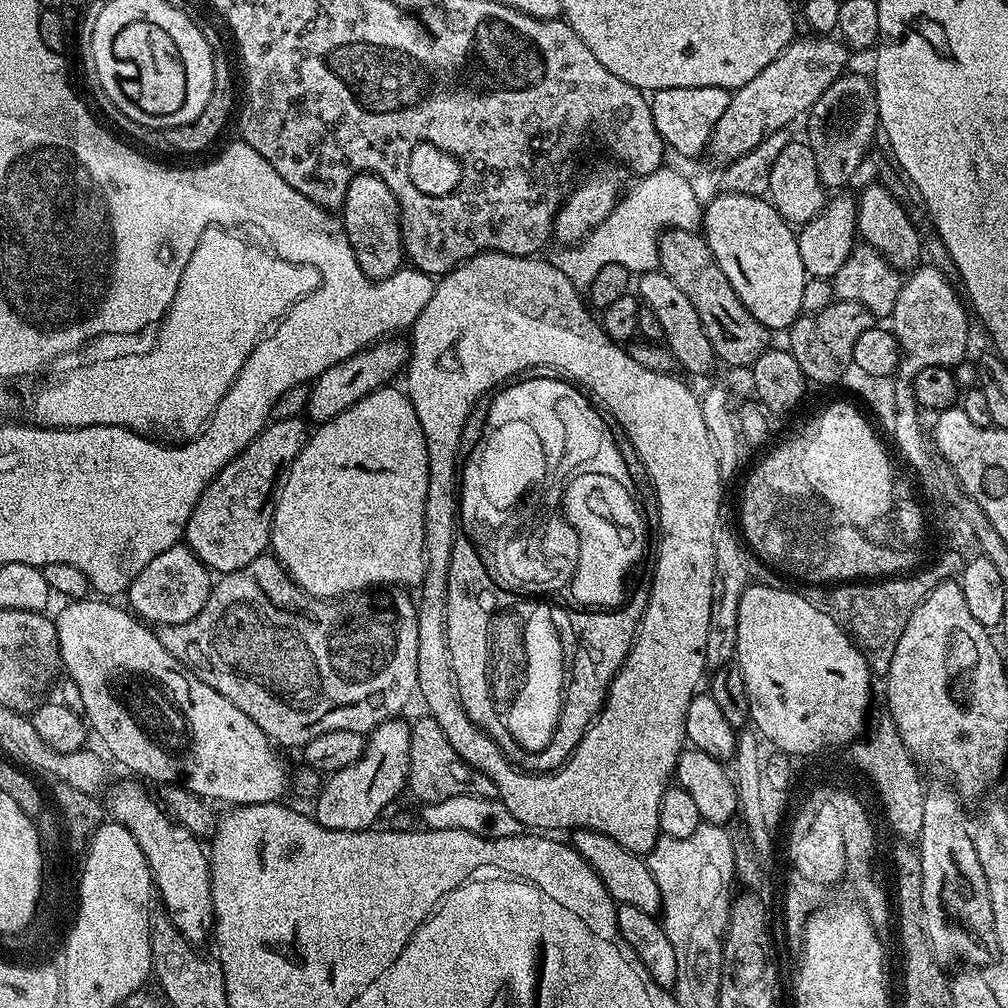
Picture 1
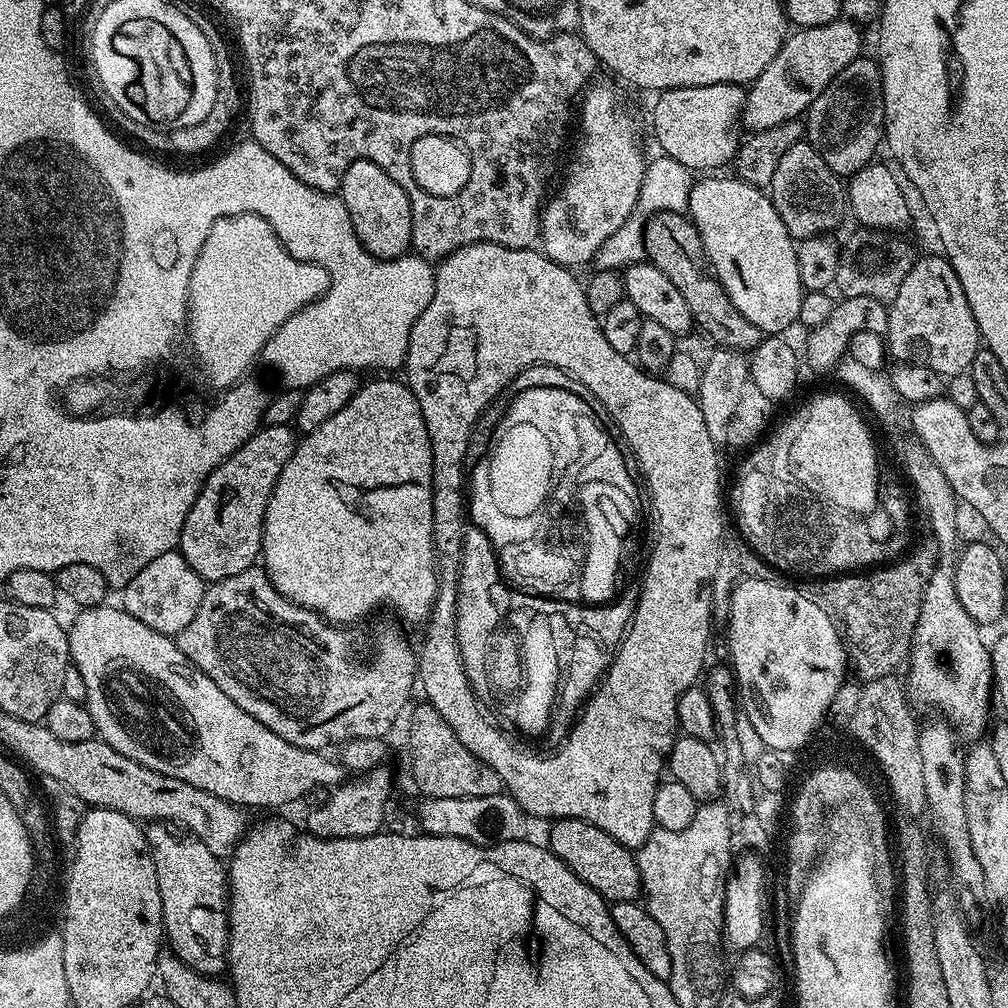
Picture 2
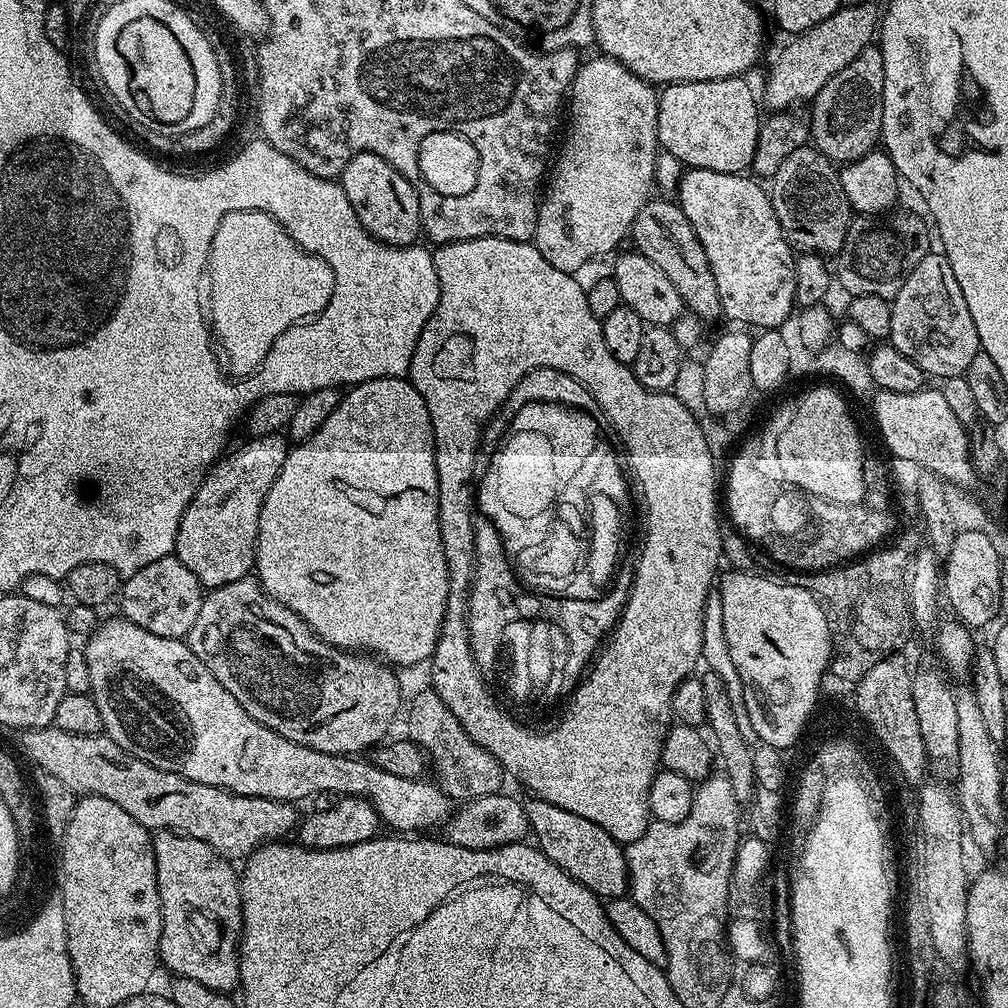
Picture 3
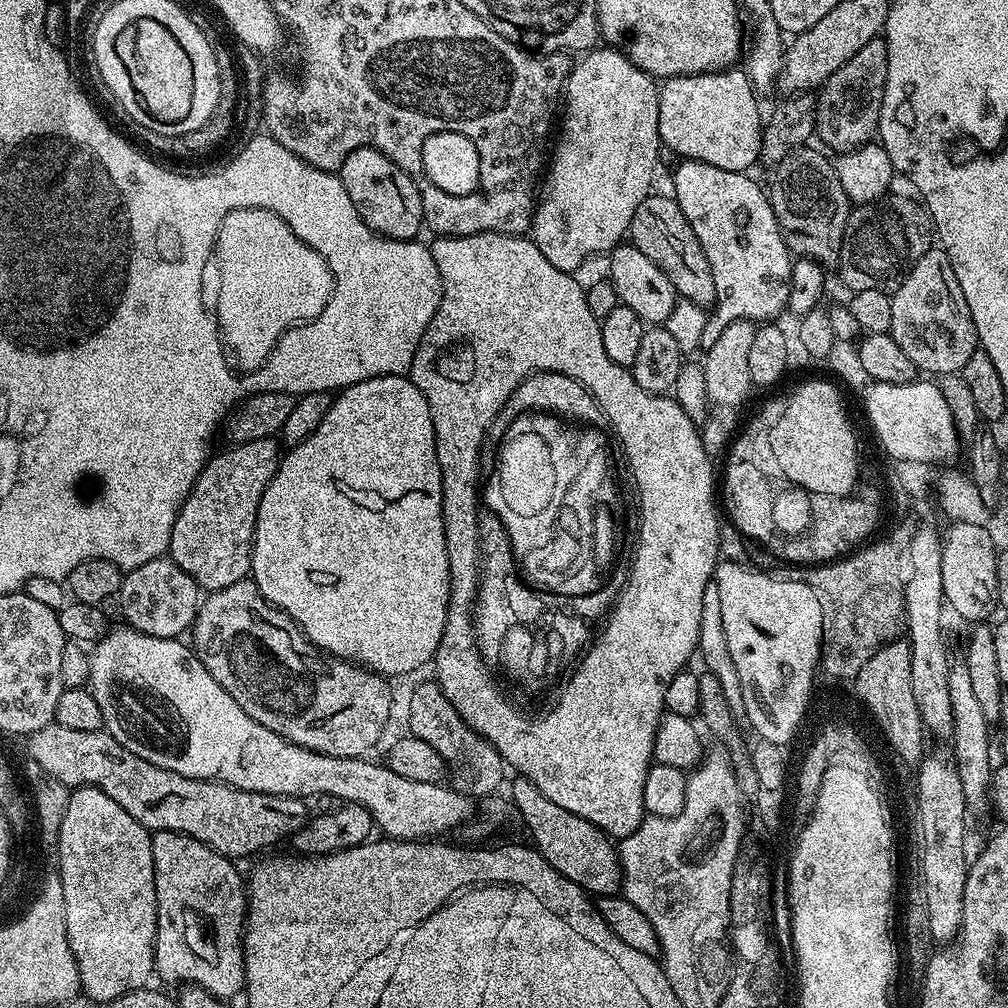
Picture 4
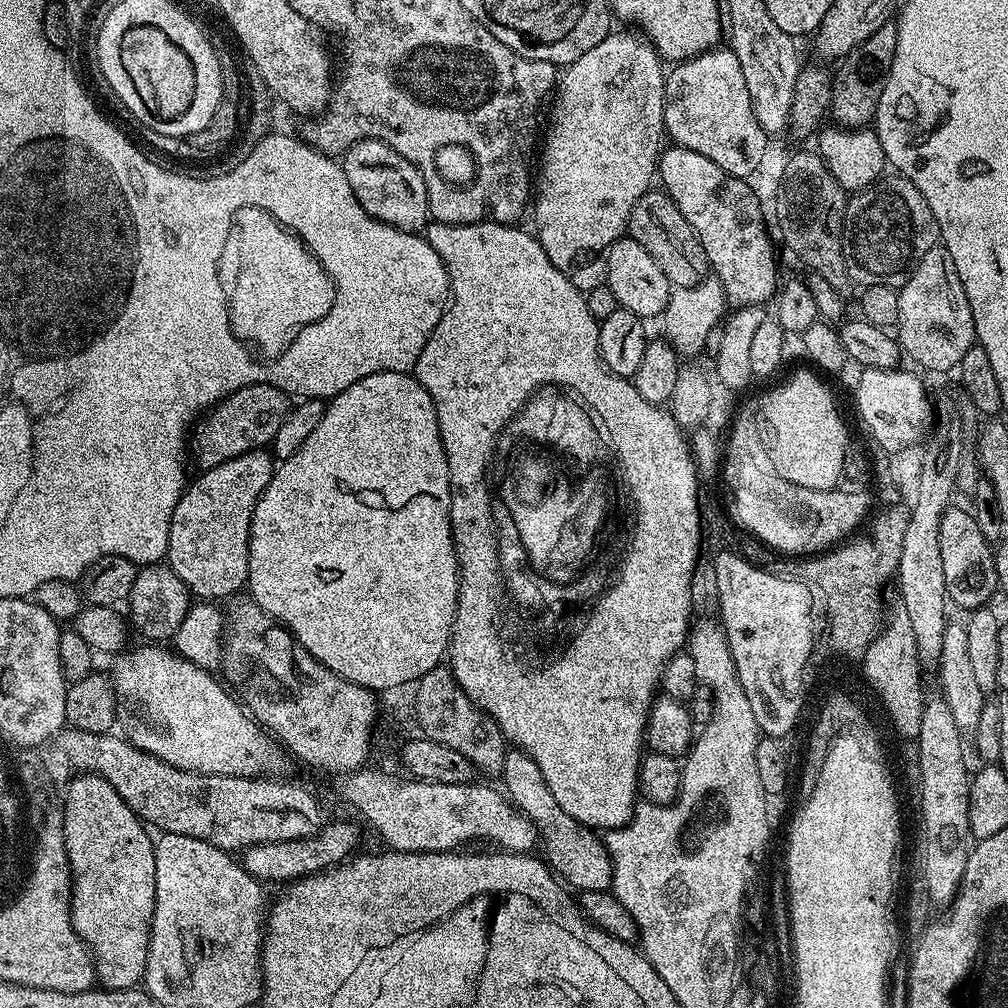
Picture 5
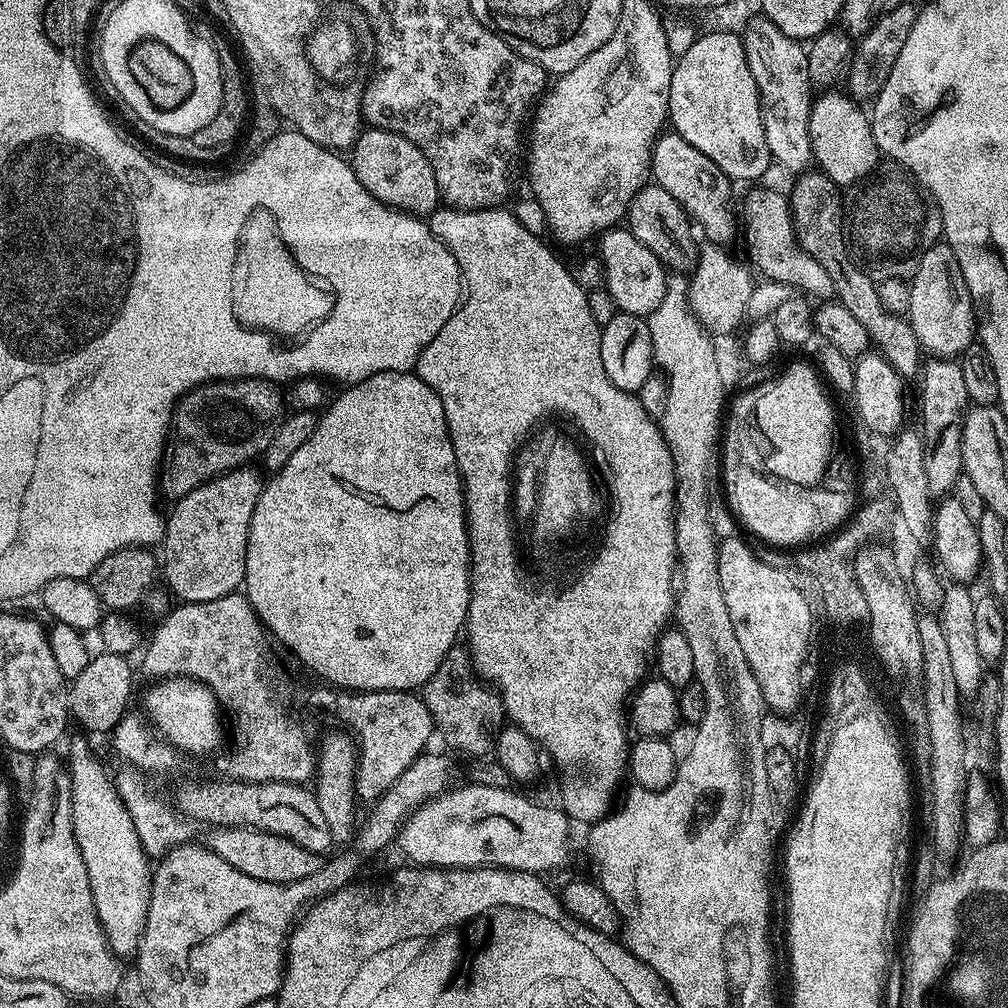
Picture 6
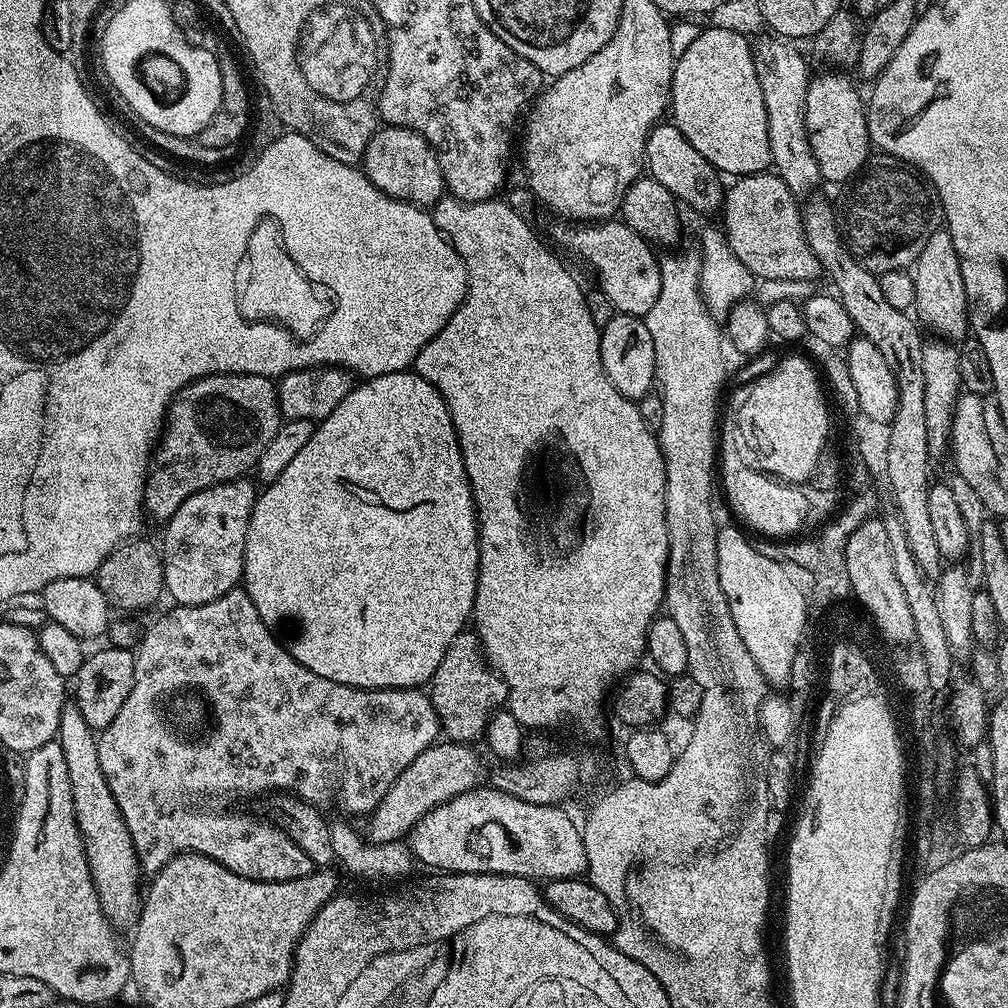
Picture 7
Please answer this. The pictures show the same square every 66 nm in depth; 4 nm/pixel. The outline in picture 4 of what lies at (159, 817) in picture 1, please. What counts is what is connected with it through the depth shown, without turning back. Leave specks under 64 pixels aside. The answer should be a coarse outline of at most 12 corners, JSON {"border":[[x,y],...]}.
{"border":[[152,832],[157,977],[241,995],[246,880]]}

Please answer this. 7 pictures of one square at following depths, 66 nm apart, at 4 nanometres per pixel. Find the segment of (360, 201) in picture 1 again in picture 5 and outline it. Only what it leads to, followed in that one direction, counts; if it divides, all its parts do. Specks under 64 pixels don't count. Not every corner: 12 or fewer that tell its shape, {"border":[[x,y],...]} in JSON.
{"border":[[381,140],[342,153],[354,198],[403,232],[430,223],[422,174]]}

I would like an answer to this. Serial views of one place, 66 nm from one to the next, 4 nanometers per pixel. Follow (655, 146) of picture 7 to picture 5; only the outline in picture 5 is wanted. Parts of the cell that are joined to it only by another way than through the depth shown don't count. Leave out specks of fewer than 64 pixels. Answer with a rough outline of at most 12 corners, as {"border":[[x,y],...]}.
{"border":[[689,148],[658,180],[698,234],[731,303],[778,292],[749,181]]}

